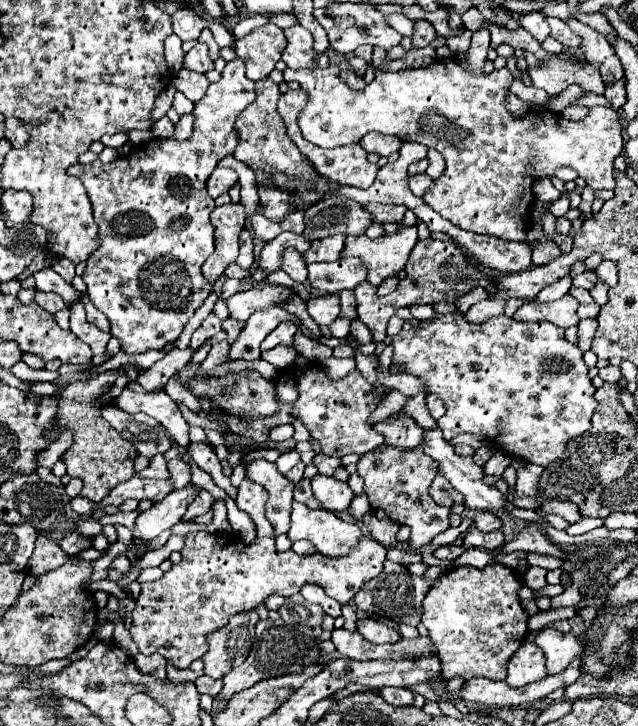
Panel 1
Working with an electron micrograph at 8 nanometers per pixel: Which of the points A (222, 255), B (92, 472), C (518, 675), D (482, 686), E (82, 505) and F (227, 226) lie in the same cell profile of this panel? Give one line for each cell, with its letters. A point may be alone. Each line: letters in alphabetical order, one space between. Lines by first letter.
A F
B
C
D
E

